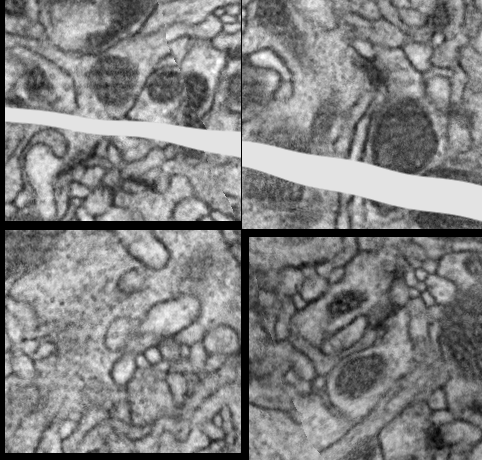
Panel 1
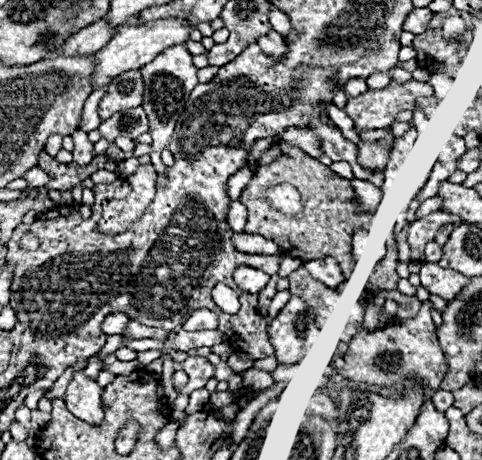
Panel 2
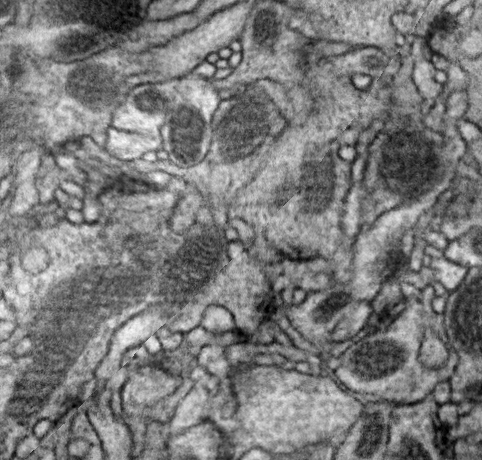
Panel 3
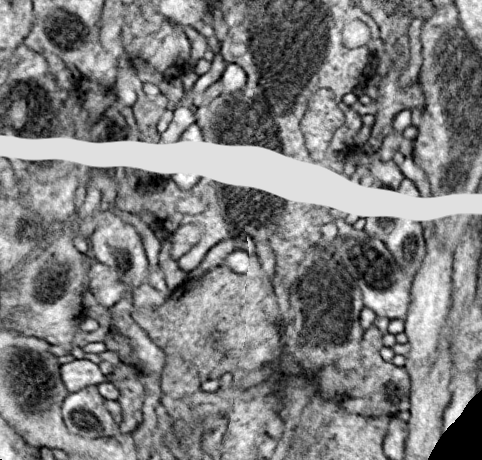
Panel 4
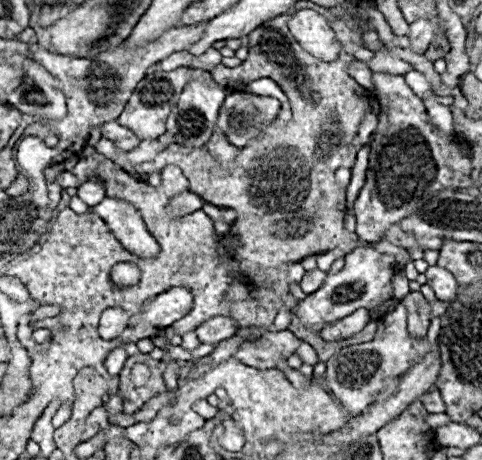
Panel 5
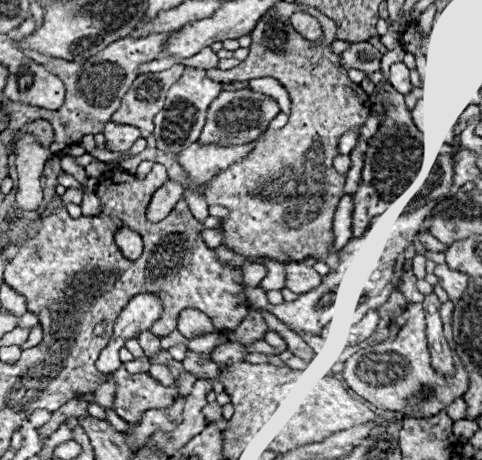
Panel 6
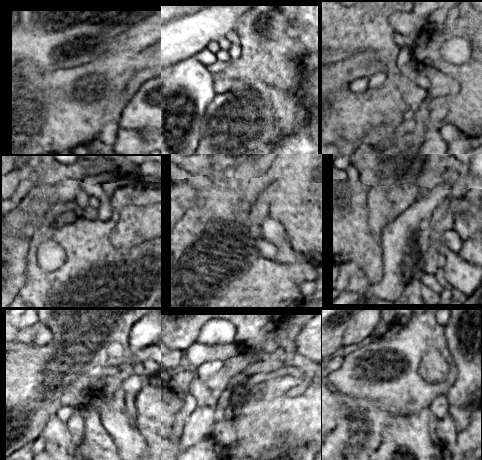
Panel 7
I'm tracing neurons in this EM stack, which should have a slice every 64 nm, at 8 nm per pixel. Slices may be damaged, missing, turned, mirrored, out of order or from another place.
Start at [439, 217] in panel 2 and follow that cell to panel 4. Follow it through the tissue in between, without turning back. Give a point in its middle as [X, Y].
[130, 391]

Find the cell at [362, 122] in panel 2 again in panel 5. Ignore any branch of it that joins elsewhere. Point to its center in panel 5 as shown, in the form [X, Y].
[282, 185]

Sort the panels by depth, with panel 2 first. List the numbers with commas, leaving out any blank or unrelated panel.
2, 4, 7, 3, 6, 1, 5

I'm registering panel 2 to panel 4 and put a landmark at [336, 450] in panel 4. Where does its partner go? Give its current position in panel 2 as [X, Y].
[337, 16]

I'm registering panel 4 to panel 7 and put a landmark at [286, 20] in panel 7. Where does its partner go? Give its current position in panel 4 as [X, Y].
[379, 416]

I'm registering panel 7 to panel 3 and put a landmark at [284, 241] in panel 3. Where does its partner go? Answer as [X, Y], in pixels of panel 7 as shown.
[314, 251]

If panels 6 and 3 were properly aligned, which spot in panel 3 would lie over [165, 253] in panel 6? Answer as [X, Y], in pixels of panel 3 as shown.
[192, 265]

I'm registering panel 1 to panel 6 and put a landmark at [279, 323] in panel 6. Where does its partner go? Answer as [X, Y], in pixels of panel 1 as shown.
[287, 335]

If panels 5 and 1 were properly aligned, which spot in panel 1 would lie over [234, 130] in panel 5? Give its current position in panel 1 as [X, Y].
[236, 96]

